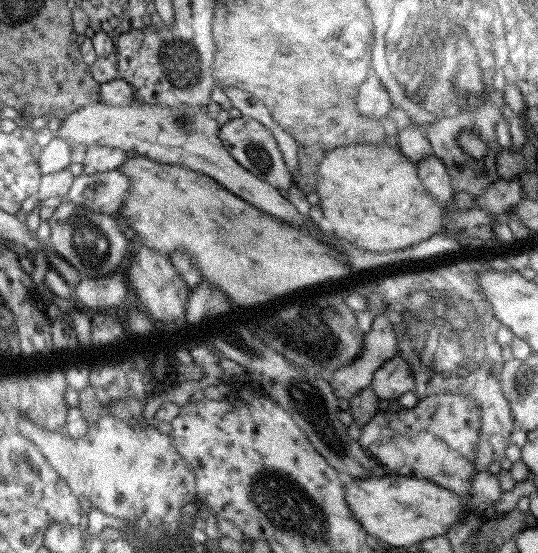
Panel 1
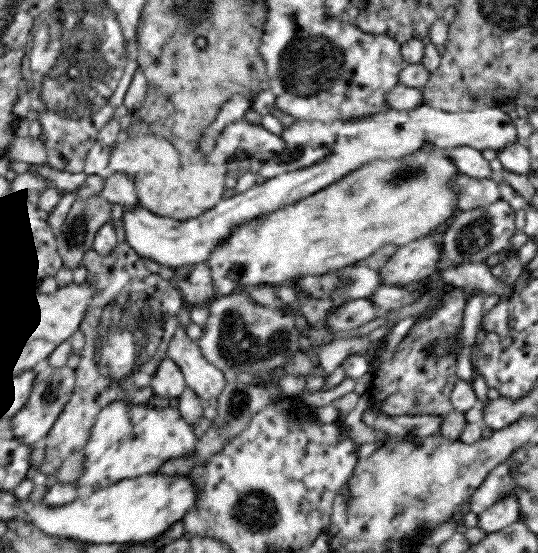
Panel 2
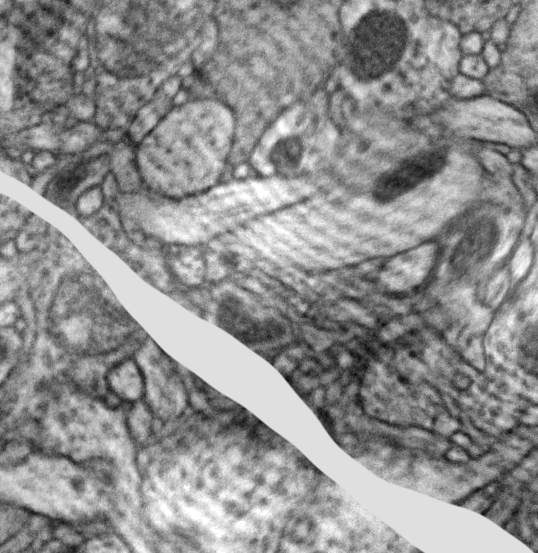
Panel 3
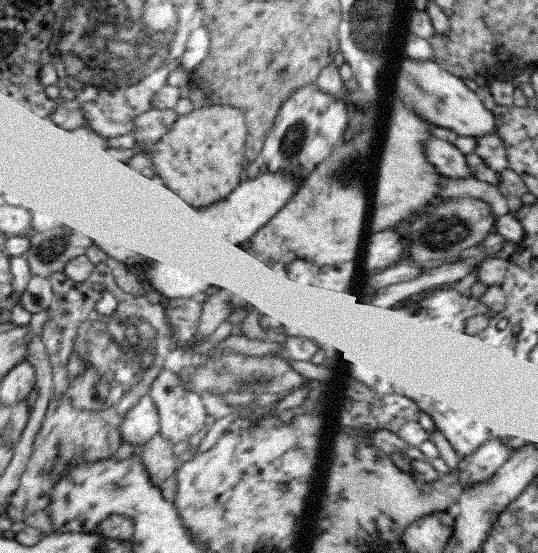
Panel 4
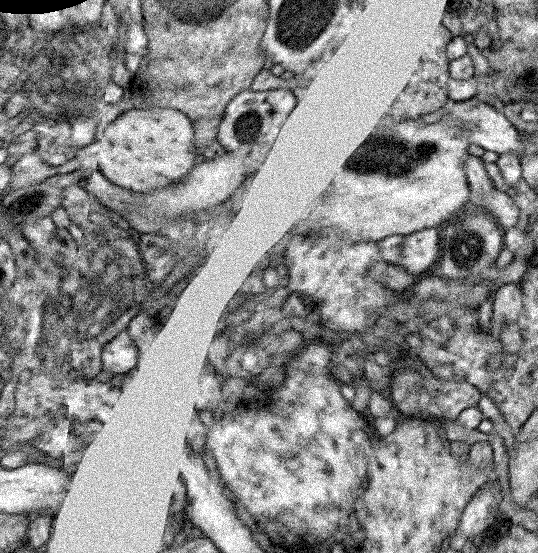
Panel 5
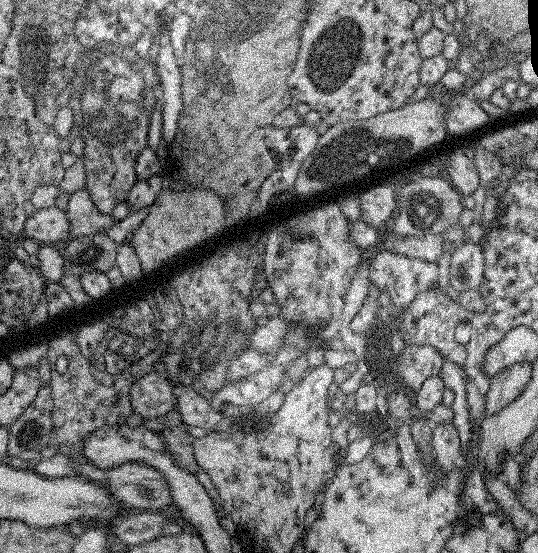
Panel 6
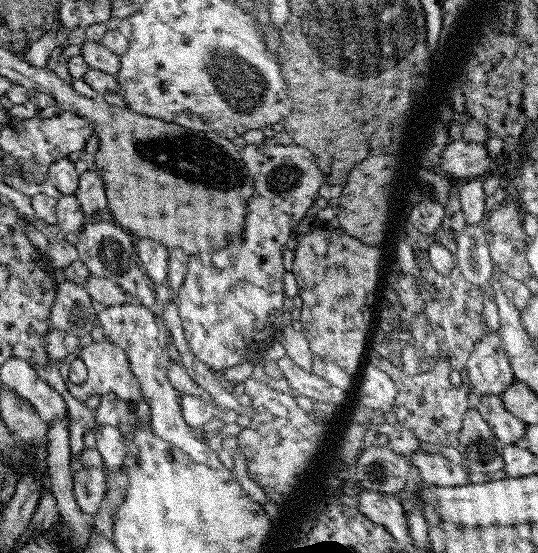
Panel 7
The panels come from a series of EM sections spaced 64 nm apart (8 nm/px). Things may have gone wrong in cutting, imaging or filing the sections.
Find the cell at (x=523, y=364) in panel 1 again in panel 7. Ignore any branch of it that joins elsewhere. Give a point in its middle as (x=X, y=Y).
(x=507, y=429)

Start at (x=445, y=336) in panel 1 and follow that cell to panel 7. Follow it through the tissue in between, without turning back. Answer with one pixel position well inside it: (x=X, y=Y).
(x=412, y=328)

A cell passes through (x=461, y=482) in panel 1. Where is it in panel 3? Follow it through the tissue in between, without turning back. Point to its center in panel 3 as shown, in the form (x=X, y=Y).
(x=73, y=424)

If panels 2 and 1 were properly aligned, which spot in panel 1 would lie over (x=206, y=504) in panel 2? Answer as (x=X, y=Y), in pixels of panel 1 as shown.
(x=342, y=514)

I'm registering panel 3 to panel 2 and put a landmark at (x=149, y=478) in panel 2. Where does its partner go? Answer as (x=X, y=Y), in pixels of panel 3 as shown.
(x=86, y=466)

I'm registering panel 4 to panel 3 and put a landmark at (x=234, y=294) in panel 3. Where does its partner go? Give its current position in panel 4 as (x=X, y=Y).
(x=228, y=344)

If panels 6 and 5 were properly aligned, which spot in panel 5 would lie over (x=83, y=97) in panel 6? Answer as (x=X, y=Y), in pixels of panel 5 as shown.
(x=38, y=81)

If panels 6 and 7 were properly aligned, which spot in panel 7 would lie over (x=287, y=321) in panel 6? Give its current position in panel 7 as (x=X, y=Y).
(x=276, y=331)

